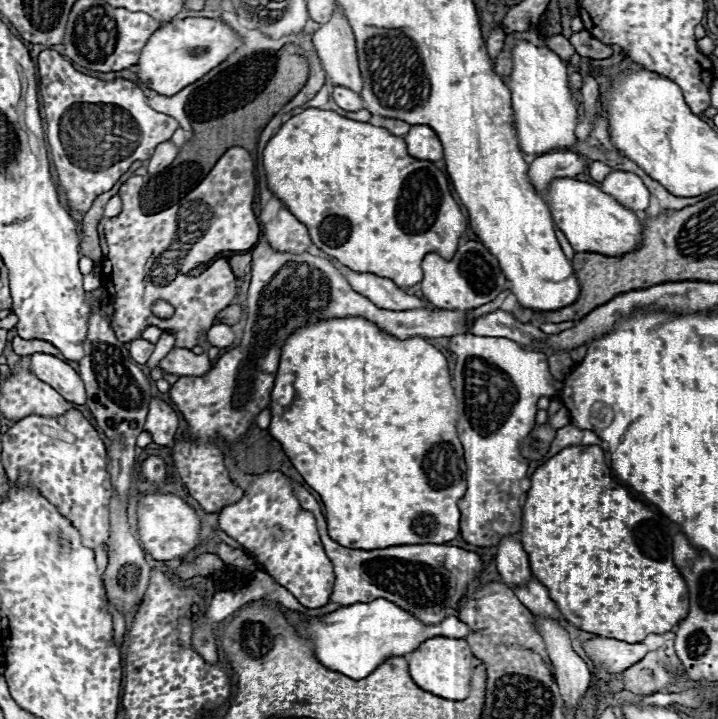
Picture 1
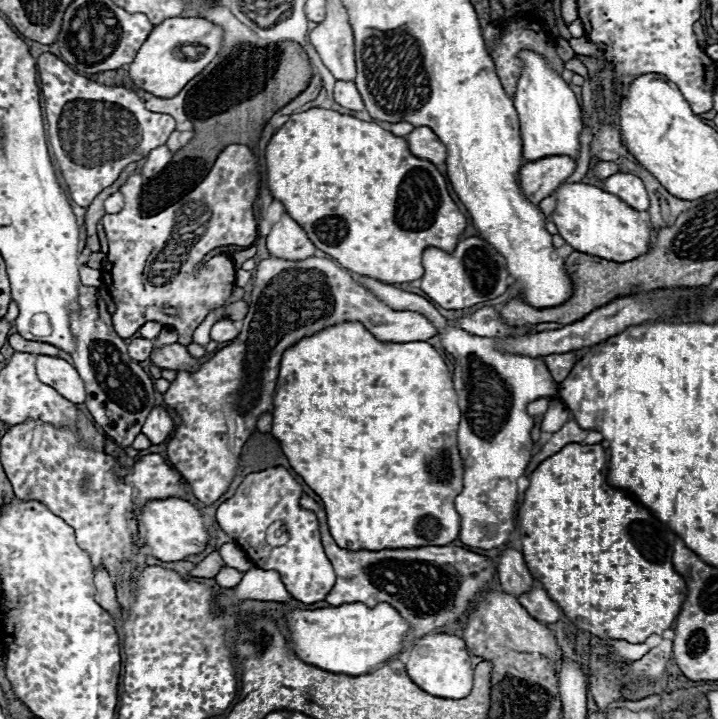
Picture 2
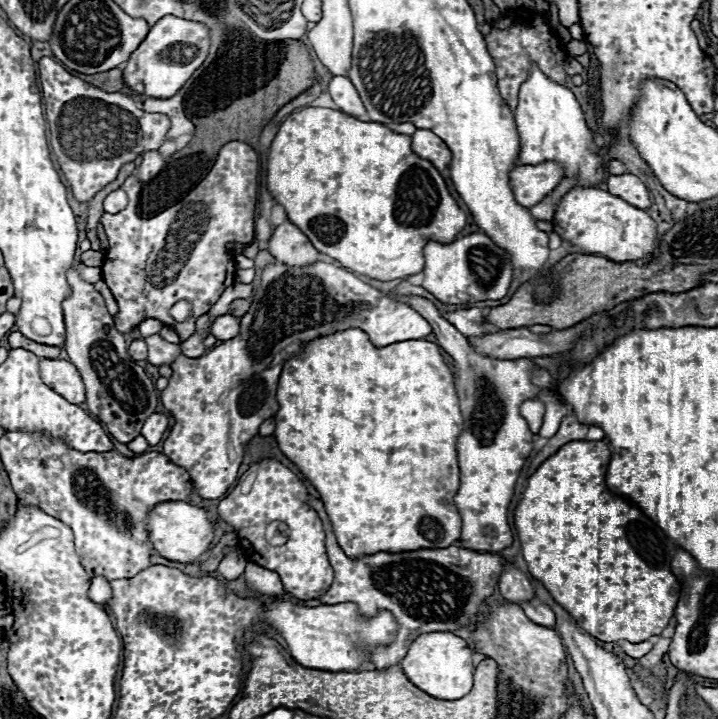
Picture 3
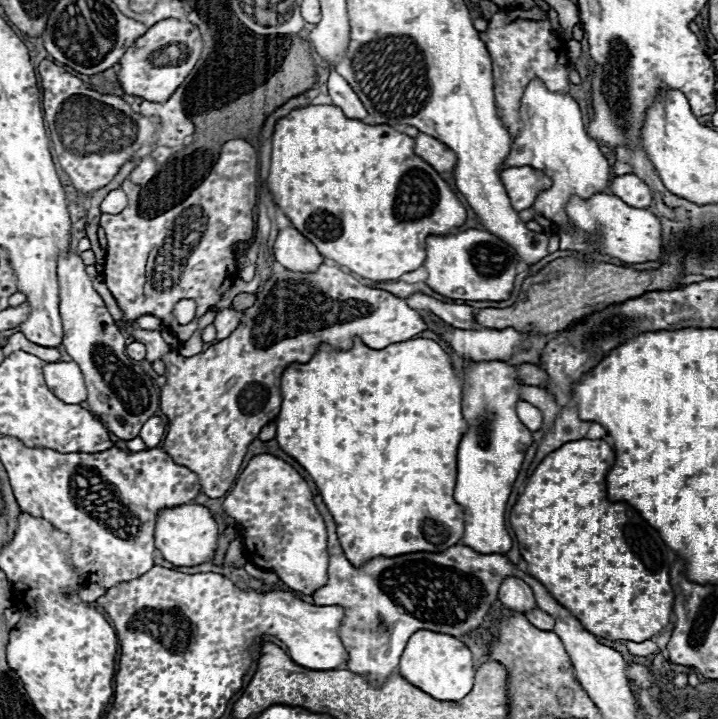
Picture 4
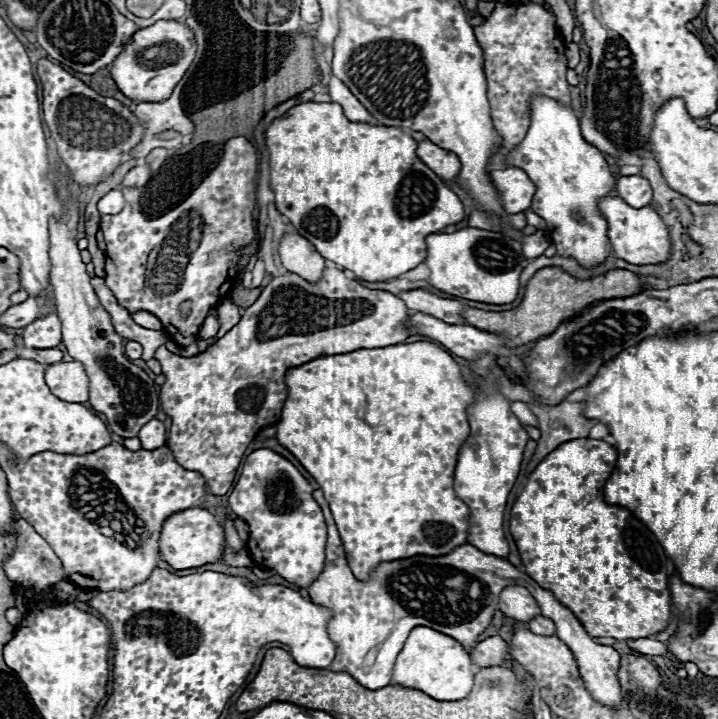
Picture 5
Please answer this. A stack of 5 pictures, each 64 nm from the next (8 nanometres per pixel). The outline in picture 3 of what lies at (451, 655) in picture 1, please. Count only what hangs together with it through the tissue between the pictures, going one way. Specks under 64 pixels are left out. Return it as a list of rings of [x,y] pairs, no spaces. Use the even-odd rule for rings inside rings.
[[[430,632],[420,634],[408,648],[408,654],[402,660],[402,668],[412,684],[416,684],[426,694],[440,700],[458,700],[472,690],[472,650],[466,640],[458,638],[452,632]]]

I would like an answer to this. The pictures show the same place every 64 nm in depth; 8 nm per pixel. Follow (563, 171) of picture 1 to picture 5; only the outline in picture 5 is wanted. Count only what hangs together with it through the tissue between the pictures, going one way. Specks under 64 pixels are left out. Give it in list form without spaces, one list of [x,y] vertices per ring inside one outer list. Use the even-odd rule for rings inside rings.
[[[522,168],[492,170],[490,176],[502,196],[502,204],[504,204],[506,212],[518,214],[518,212],[524,212],[530,208],[536,186]]]

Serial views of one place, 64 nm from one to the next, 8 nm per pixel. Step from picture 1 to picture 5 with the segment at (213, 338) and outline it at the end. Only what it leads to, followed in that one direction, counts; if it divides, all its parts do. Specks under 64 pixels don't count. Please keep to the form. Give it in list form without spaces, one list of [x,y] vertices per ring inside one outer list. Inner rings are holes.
[[[228,300],[228,302],[222,302],[218,308],[218,322],[220,322],[220,330],[218,330],[218,334],[214,336],[216,340],[218,338],[222,338],[228,330],[232,330],[238,322],[240,322],[240,308],[232,302],[232,300]]]

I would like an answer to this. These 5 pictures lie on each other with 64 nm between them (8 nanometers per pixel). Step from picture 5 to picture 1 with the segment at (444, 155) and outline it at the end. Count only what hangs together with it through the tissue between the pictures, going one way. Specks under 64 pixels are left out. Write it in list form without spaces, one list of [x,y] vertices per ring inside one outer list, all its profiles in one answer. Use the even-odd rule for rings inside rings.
[[[424,124],[412,126],[410,132],[404,136],[404,140],[408,144],[410,156],[414,156],[414,158],[436,162],[436,160],[442,160],[442,156],[444,156],[442,144],[430,126],[424,126]]]

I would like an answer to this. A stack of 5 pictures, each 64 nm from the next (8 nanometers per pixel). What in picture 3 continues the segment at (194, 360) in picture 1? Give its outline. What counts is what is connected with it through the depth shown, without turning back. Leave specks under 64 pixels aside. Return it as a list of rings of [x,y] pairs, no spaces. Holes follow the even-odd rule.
[[[158,334],[144,338],[148,344],[148,362],[154,366],[162,366],[162,364],[172,364],[178,356],[182,356],[182,348],[180,344],[170,344],[166,340],[162,340]]]

